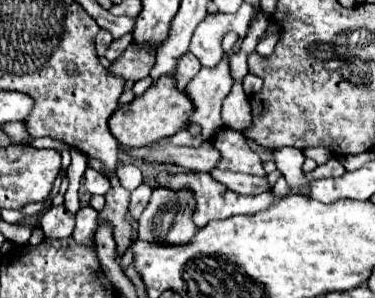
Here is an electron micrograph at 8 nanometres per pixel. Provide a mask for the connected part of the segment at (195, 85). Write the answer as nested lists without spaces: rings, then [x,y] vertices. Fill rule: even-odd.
[[[227,58],[215,68],[201,68],[201,72],[187,84],[187,96],[191,98],[193,112],[187,122],[197,122],[203,128],[203,138],[209,140],[221,126],[221,104],[231,92],[233,80],[229,74]]]

